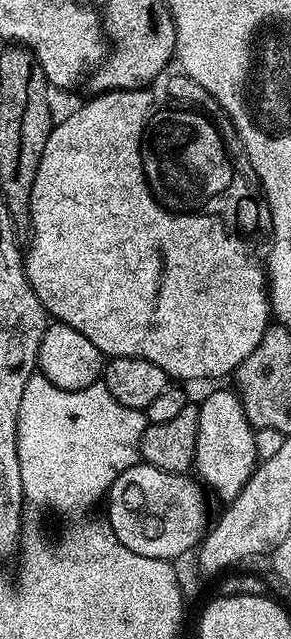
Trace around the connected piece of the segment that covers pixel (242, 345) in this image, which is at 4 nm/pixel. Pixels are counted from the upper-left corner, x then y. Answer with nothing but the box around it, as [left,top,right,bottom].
[25,88,273,382]

